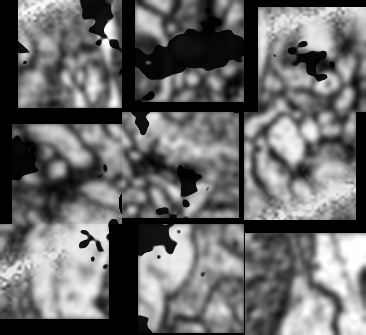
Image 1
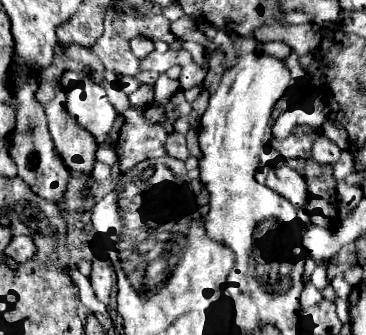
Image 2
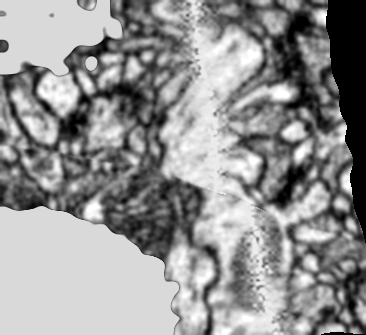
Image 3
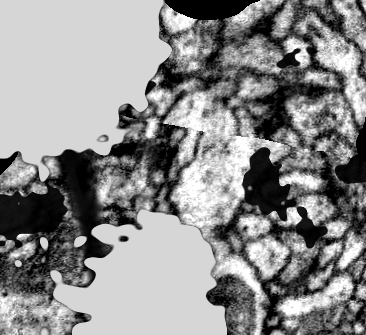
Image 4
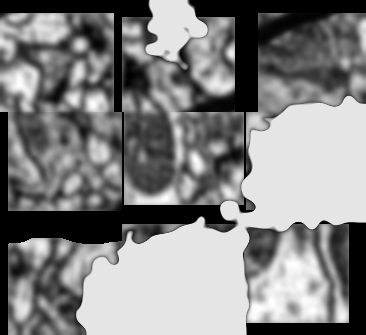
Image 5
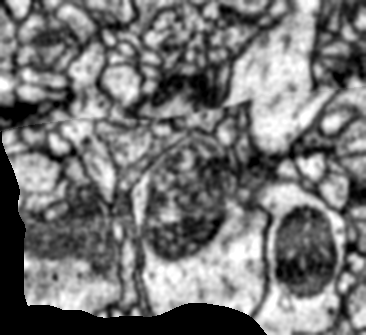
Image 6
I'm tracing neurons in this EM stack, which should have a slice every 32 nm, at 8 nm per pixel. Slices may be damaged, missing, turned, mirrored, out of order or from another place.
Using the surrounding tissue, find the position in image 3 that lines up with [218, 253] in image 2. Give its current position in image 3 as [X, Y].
[200, 262]

